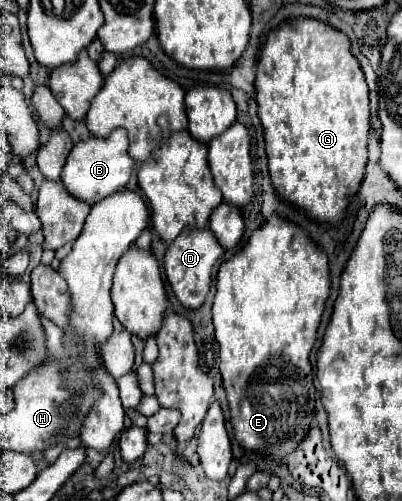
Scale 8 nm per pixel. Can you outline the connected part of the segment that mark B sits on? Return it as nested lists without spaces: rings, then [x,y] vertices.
[[[117,128],[107,138],[95,138],[93,136],[89,140],[77,142],[71,148],[67,162],[61,170],[61,182],[65,184],[65,188],[69,190],[71,196],[75,196],[77,200],[87,202],[87,204],[95,204],[101,198],[107,198],[109,194],[119,192],[127,184],[131,170],[133,170],[133,160],[127,154],[127,148],[129,148],[127,134],[121,128]]]

